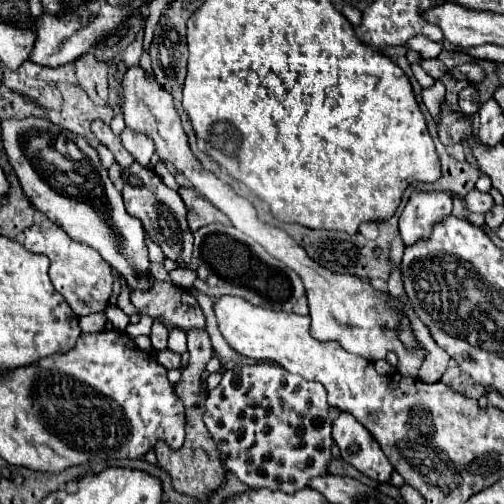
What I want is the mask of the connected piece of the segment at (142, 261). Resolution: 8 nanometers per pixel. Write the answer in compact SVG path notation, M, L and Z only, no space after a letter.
M42 118L2 122L2 138L8 160L32 206L56 222L72 240L98 250L100 256L126 278L130 288L150 288L146 274L150 260L140 220L126 212L122 194L114 188L108 172L102 168L96 150L88 148L88 156L82 154L80 158L72 158L68 154L68 134L70 132L62 126Z

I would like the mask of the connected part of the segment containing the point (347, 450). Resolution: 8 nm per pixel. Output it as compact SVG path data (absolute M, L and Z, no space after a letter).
M340 412L332 424L332 436L342 452L342 460L352 464L364 476L384 484L390 480L392 464L380 450L372 434L352 416Z

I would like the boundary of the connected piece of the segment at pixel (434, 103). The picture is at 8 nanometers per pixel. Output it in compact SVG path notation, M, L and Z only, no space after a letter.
M436 82L432 88L422 90L422 100L424 100L428 112L432 114L436 126L440 124L440 112L442 112L442 104L444 104L444 94L446 94L446 88L440 82Z

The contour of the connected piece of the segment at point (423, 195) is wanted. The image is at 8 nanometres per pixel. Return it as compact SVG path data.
M412 192L402 216L400 234L404 244L428 238L432 224L452 212L452 196L448 192Z

